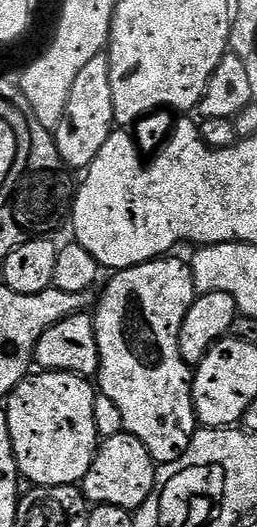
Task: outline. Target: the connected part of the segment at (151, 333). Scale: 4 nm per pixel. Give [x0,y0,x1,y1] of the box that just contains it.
[93,258,197,465]

